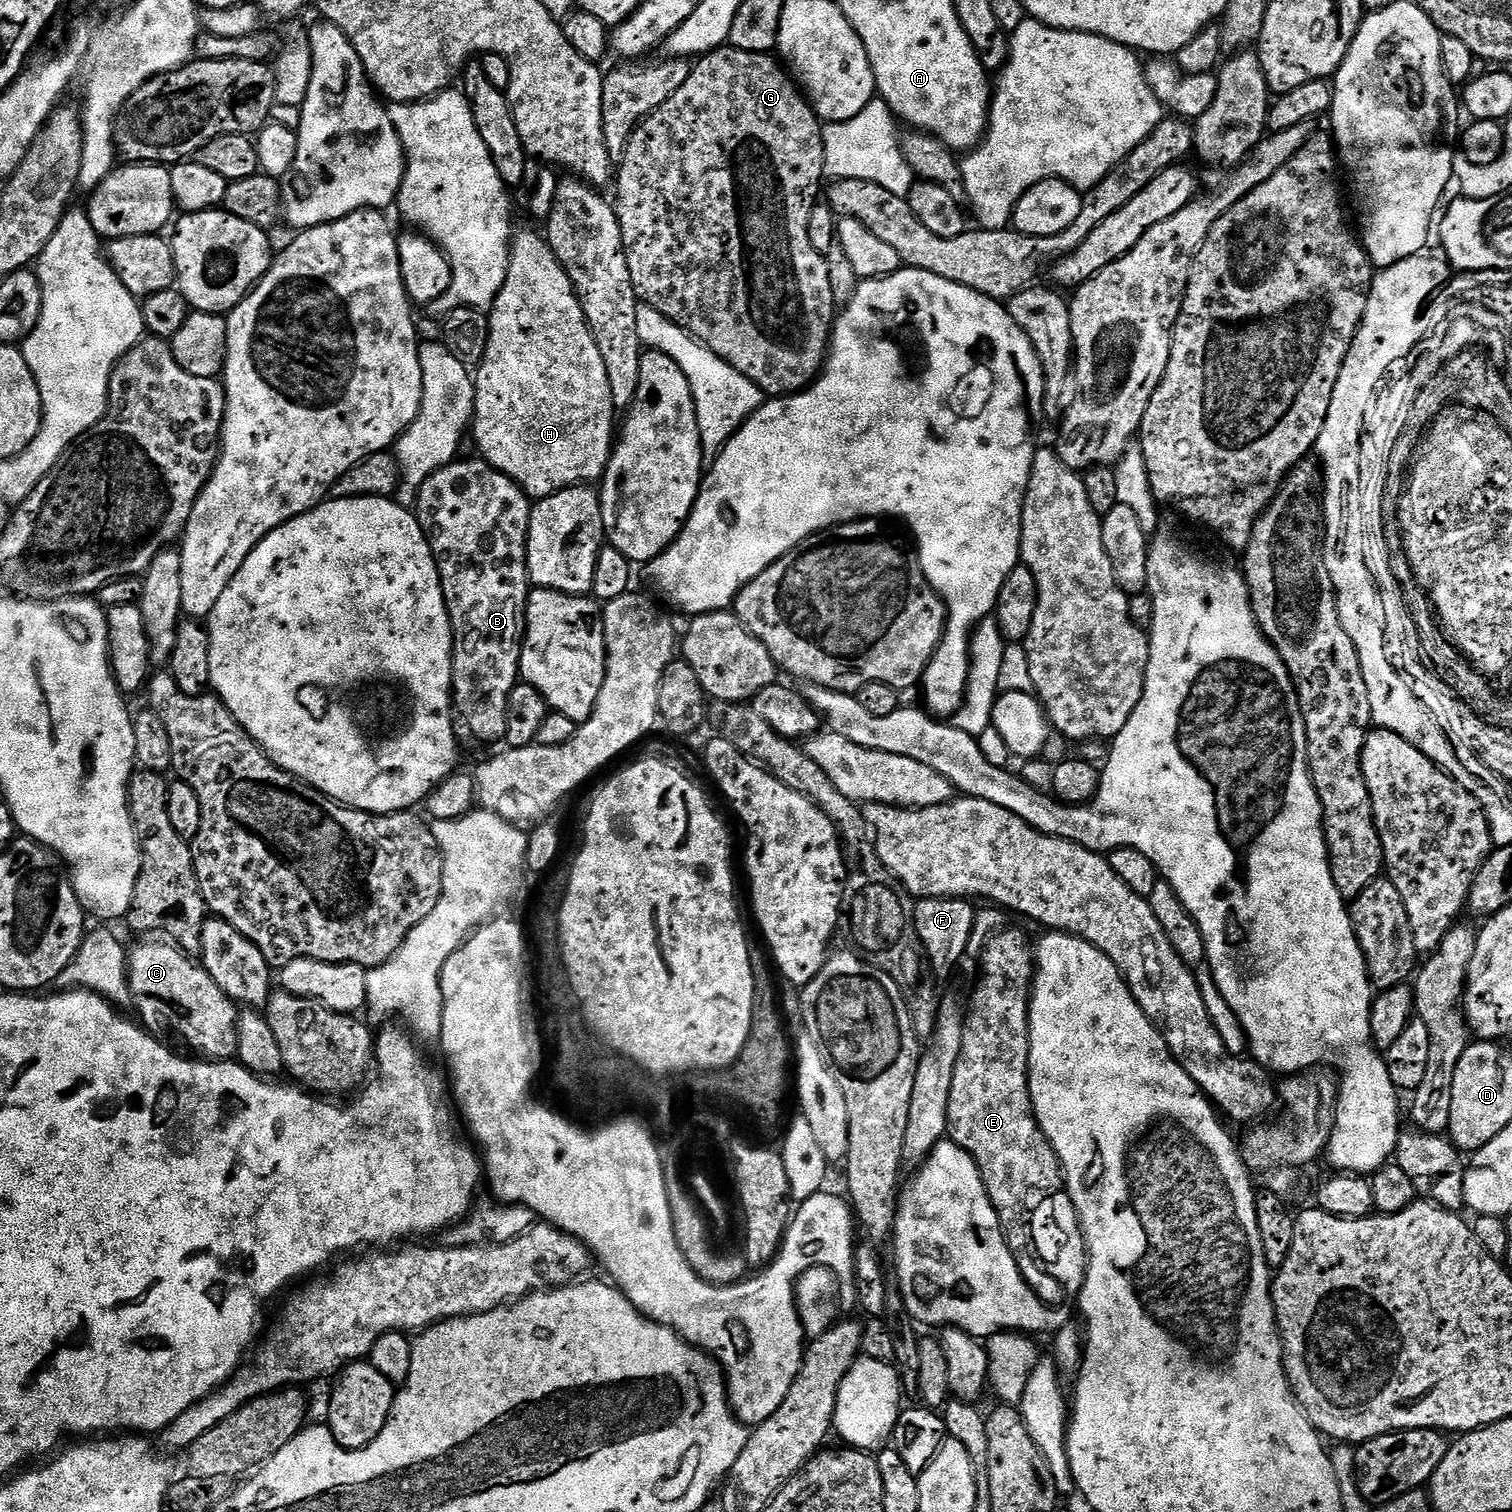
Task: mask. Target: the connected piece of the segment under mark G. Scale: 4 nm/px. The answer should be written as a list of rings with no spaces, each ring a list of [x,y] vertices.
[[[731,46],[705,52],[693,63],[690,78],[686,78],[686,82],[678,86],[678,90],[674,90],[674,94],[670,94],[670,98],[666,98],[658,110],[640,121],[614,176],[614,207],[637,301],[654,306],[658,314],[685,328],[697,342],[706,345],[710,351],[718,354],[718,358],[734,366],[738,374],[750,378],[754,386],[772,398],[807,388],[820,375],[824,361],[828,359],[828,345],[832,343],[832,325],[838,315],[838,305],[830,291],[830,270],[825,253],[810,246],[808,233],[810,214],[822,196],[820,179],[825,179],[825,176],[822,121],[795,79],[785,71],[775,55],[747,52]]]

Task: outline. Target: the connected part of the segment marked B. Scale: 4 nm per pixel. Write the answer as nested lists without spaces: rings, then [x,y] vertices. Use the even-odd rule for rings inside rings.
[[[482,458],[476,460],[457,459],[439,468],[426,482],[422,482],[422,490],[416,499],[416,521],[422,526],[426,538],[432,547],[432,553],[438,566],[440,585],[444,591],[444,601],[448,607],[448,617],[452,623],[452,702],[457,717],[464,719],[464,724],[480,740],[488,744],[500,744],[506,734],[506,706],[510,698],[510,690],[521,679],[520,648],[524,644],[524,615],[528,609],[530,581],[528,579],[528,527],[533,501],[517,486],[509,476],[502,474],[497,468],[489,466]]]

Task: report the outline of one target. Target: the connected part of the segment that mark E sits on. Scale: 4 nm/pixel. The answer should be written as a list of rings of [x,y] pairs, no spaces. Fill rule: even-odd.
[[[1005,927],[996,932],[985,945],[980,961],[980,981],[973,994],[972,1012],[967,1013],[964,1041],[954,1070],[954,1082],[950,1086],[948,1107],[948,1136],[962,1150],[974,1158],[982,1174],[982,1182],[988,1191],[990,1202],[1004,1227],[1004,1237],[1016,1256],[1016,1264],[1024,1275],[1024,1281],[1044,1304],[1060,1306],[1066,1293],[1057,1278],[1052,1278],[1030,1247],[1029,1217],[1034,1208],[1047,1196],[1065,1187],[1064,1169],[1050,1142],[1042,1134],[1032,1109],[1028,1089],[1028,1055],[1030,1054],[1030,1030],[1028,1029],[1028,1005],[1032,998],[1034,979],[1034,948],[1028,945],[1028,936],[1016,928]]]

